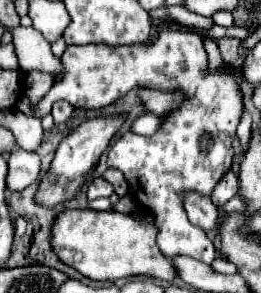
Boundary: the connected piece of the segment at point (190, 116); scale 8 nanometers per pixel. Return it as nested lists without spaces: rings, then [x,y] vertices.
[[[170,29],[160,31],[156,43],[150,47],[70,45],[62,55],[62,63],[66,75],[54,83],[36,105],[32,105],[26,95],[20,97],[16,107],[24,115],[42,119],[50,113],[52,103],[60,99],[66,99],[75,108],[98,110],[115,103],[134,87],[182,91],[182,105],[168,111],[158,131],[150,137],[134,133],[122,135],[108,153],[108,165],[124,173],[134,199],[140,205],[150,207],[154,213],[154,223],[160,229],[158,247],[164,257],[174,259],[184,255],[210,265],[216,257],[214,243],[204,229],[188,221],[180,193],[184,189],[194,189],[202,195],[210,195],[230,169],[232,141],[244,111],[242,91],[236,83],[236,69],[230,65],[210,69],[208,53],[204,51],[200,35]]]

